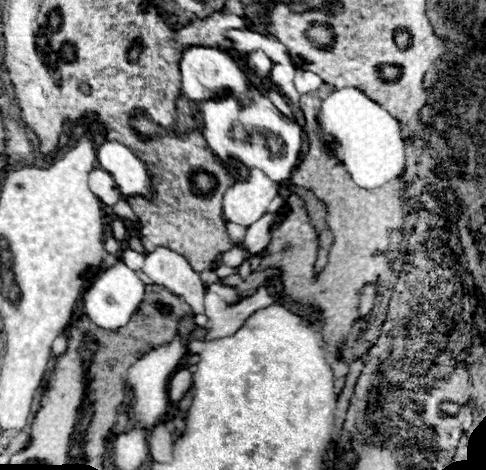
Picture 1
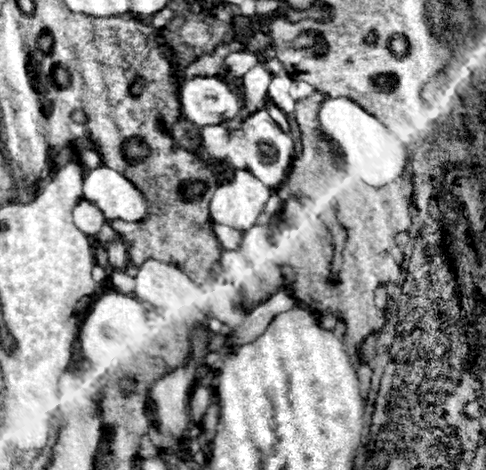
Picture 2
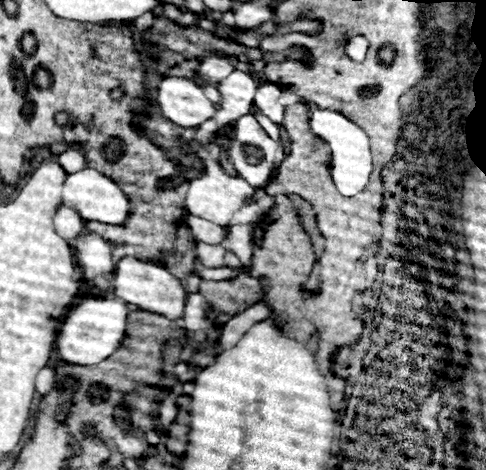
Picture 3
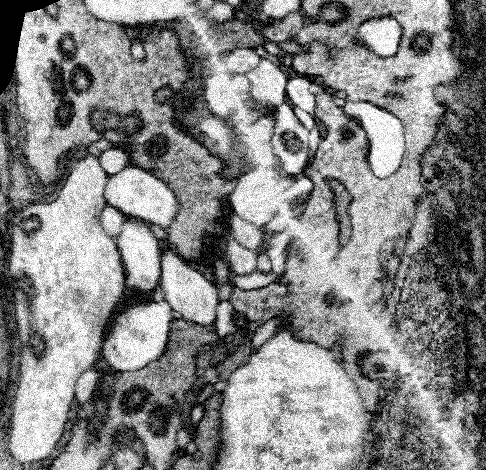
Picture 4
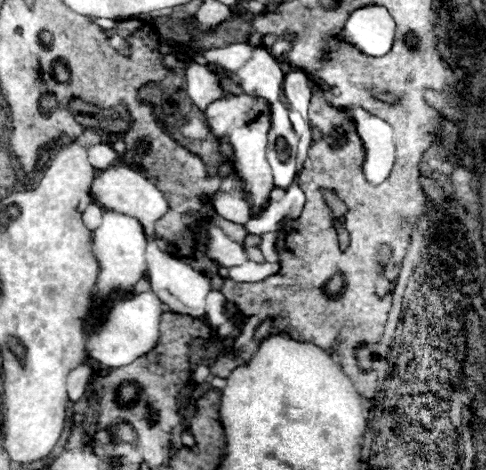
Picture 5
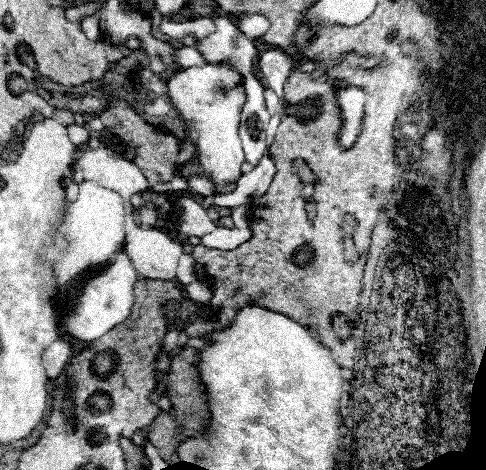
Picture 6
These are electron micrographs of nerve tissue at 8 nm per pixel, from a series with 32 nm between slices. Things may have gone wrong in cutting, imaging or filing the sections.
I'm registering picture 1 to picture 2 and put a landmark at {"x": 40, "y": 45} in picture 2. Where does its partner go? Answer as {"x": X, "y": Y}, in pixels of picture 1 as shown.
{"x": 47, "y": 22}

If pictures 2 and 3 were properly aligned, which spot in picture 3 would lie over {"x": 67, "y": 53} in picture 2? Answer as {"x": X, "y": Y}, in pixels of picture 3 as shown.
{"x": 51, "y": 54}

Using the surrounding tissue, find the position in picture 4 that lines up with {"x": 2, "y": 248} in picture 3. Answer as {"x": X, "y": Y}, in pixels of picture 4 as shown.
{"x": 54, "y": 245}

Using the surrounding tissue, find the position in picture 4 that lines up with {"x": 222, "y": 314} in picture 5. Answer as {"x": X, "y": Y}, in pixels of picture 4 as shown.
{"x": 229, "y": 322}

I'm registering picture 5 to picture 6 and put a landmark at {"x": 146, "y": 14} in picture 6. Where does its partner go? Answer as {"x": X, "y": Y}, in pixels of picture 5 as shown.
{"x": 185, "y": 37}

